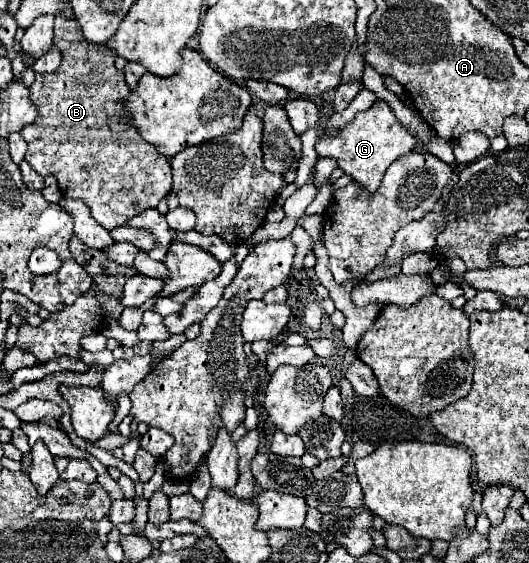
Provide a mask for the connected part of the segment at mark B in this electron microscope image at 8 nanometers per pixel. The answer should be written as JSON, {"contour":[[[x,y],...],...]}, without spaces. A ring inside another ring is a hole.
{"contour":[[[56,16],[54,44],[56,44],[56,48],[62,52],[62,64],[58,66],[58,70],[54,70],[54,72],[50,72],[50,74],[40,74],[40,76],[36,76],[34,84],[30,86],[30,100],[34,102],[38,116],[36,116],[34,124],[26,126],[26,128],[20,132],[20,134],[24,136],[24,140],[28,142],[26,162],[30,162],[32,168],[36,168],[42,176],[56,176],[58,188],[62,190],[64,196],[82,198],[82,200],[90,206],[92,216],[98,220],[98,224],[102,224],[106,230],[124,226],[124,224],[128,224],[128,220],[134,218],[136,214],[142,214],[142,212],[148,210],[148,208],[156,208],[158,202],[172,190],[172,168],[170,168],[170,160],[164,160],[162,154],[156,154],[156,148],[148,146],[148,142],[144,142],[144,140],[136,134],[136,130],[132,130],[132,126],[124,126],[124,98],[128,98],[130,88],[128,88],[128,84],[124,82],[124,74],[122,74],[120,70],[116,70],[116,66],[114,66],[116,54],[112,54],[112,50],[108,50],[106,46],[96,46],[96,44],[88,42],[88,40],[82,36],[80,24],[78,24],[76,20],[68,20],[68,18],[64,18],[64,16]]]}

